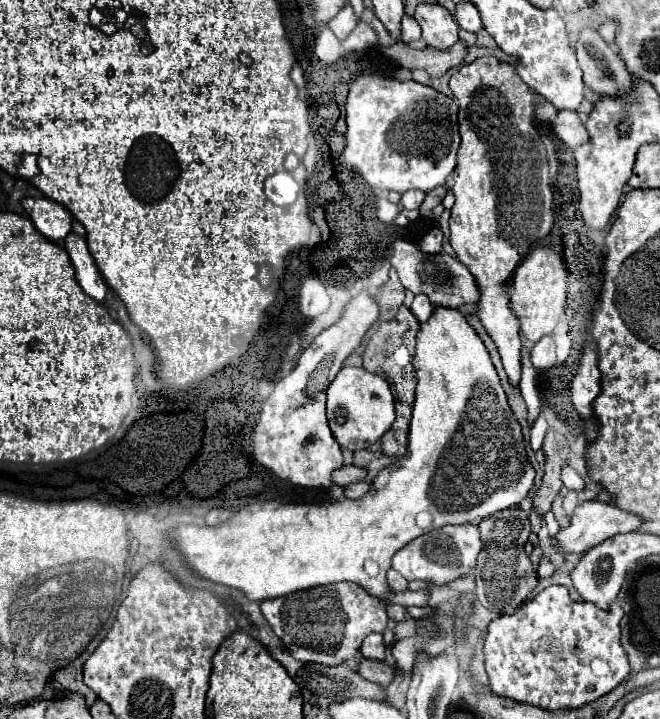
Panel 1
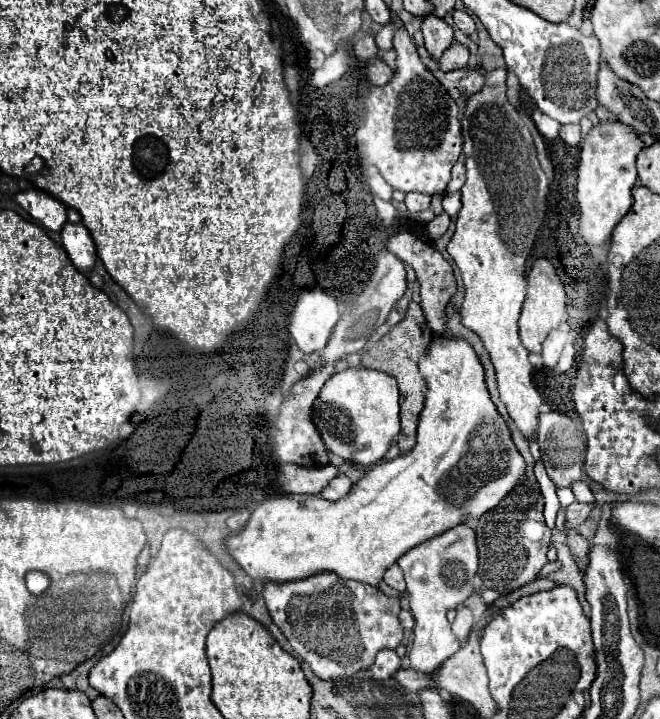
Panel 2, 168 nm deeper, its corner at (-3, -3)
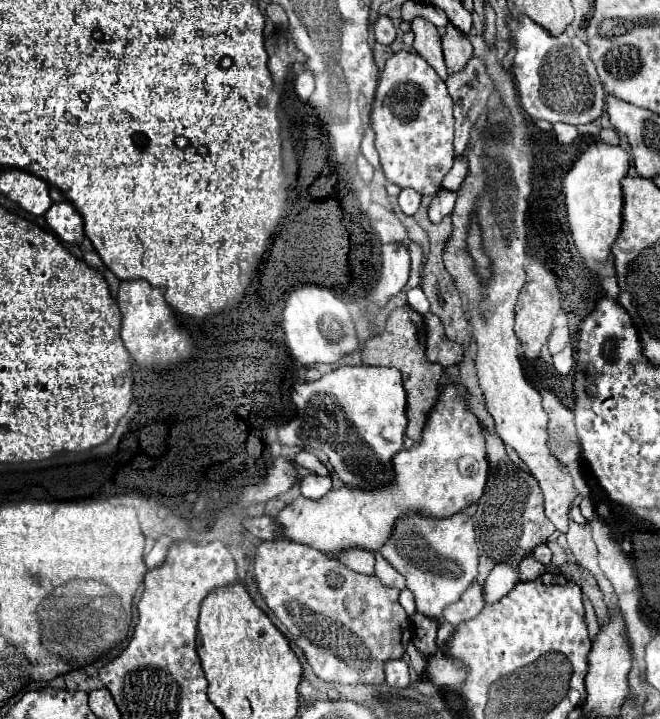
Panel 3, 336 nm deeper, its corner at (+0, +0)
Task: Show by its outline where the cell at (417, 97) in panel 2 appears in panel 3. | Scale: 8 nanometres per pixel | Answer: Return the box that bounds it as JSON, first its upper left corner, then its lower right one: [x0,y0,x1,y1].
[371,51,453,195]

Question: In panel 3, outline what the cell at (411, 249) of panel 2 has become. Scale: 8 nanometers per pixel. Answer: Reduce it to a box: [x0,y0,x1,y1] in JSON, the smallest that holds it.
[365,203,407,243]

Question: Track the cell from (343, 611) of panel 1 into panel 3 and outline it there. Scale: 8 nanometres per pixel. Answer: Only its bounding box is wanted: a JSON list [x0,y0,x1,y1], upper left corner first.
[255,539,411,685]

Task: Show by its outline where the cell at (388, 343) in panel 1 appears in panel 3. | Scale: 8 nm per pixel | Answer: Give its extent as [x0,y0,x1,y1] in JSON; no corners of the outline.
[363,305,443,441]

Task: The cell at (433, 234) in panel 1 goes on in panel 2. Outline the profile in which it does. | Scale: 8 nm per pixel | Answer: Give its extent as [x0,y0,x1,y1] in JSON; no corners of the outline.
[426,212,450,240]

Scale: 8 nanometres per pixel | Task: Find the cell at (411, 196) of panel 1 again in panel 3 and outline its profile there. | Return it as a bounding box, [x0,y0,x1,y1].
[397,189,421,215]

